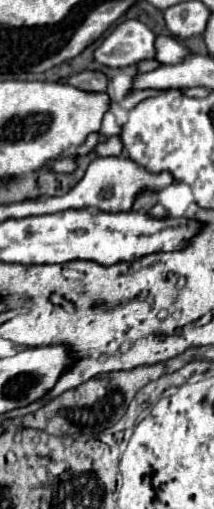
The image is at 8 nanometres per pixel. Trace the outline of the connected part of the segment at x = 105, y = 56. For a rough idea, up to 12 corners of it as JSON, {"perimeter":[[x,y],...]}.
{"perimeter":[[139,20],[119,24],[95,50],[109,68],[155,58],[155,34]]}

